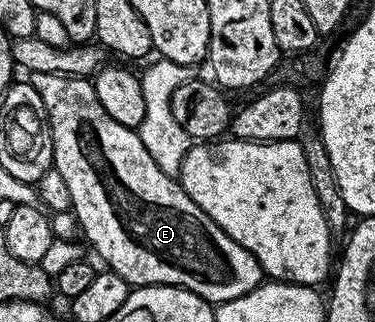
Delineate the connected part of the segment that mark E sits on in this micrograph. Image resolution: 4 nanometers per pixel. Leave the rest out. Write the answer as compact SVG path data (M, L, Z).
M30 73L29 82L33 85L33 89L37 89L37 93L41 93L41 101L45 101L47 124L51 127L49 147L53 152L53 167L54 170L61 173L61 177L65 177L65 185L69 185L69 197L71 198L78 230L81 235L84 235L91 242L92 249L107 262L104 264L110 270L116 271L128 285L134 285L135 287L154 287L156 285L160 287L183 287L186 291L197 293L212 305L228 303L237 297L248 295L254 287L258 287L264 282L265 276L260 263L252 257L249 251L244 249L242 243L237 242L233 237L229 237L229 233L225 233L225 229L221 229L193 202L189 197L189 193L185 193L185 189L178 178L166 175L159 168L157 161L153 161L153 157L149 157L149 149L145 149L138 130L113 121L113 117L109 117L109 113L105 113L105 109L97 101L95 84L90 78L74 75L54 75L53 73Z

